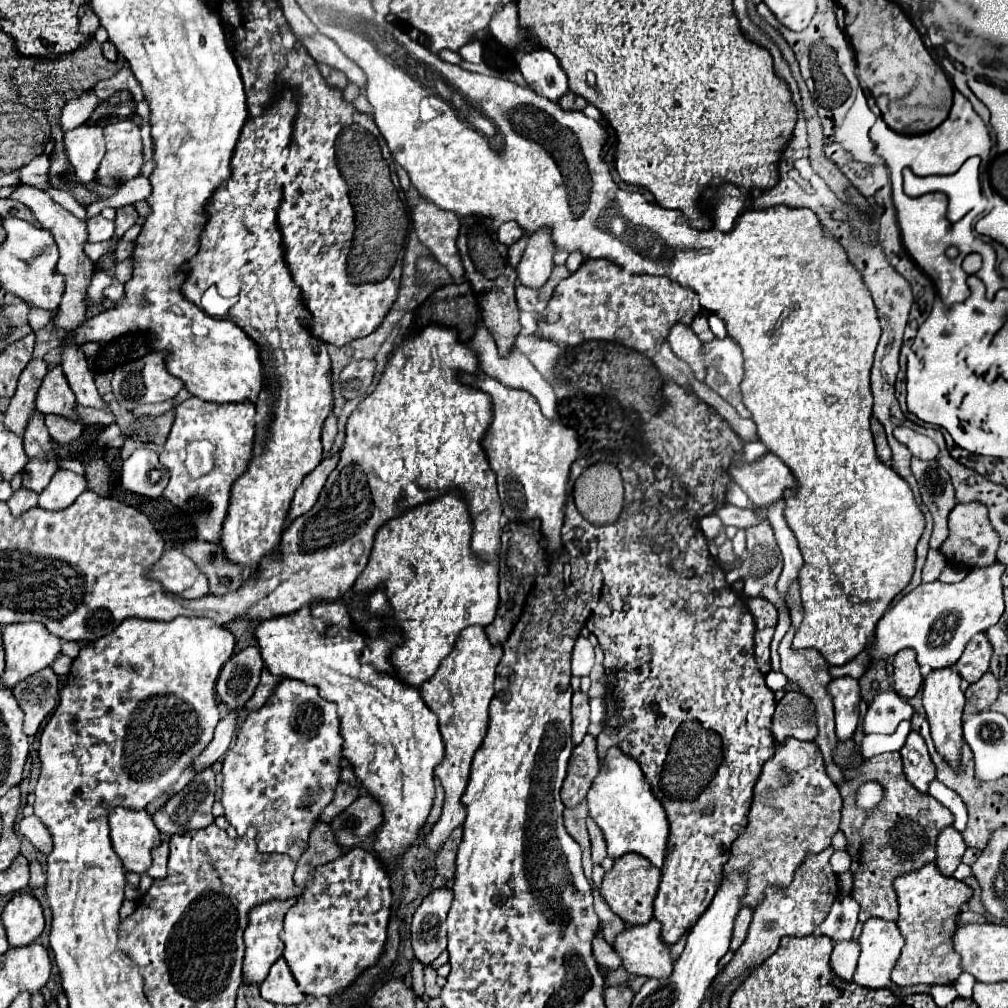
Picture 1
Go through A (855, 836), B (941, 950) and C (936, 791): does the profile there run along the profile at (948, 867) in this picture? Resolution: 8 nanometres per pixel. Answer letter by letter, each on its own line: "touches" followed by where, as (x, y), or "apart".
A: touches (936, 840)
B: touches (941, 871)
C: touches (956, 829)

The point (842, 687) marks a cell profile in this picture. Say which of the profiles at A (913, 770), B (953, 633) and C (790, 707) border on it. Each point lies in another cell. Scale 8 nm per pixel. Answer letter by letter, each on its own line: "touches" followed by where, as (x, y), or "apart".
A: apart
B: touches (844, 676)
C: apart

